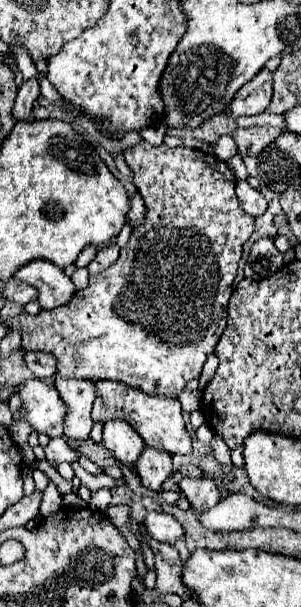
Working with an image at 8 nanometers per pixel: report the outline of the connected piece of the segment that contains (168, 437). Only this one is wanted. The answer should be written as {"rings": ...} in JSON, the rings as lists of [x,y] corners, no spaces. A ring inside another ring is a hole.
{"rings":[[[96,382],[96,388],[98,388],[98,400],[94,402],[94,408],[92,408],[94,422],[104,424],[106,420],[118,418],[118,420],[128,422],[142,436],[146,446],[152,446],[168,454],[192,452],[192,438],[186,432],[178,400],[166,398],[166,396],[148,396],[142,390],[136,390],[120,382]]]}

